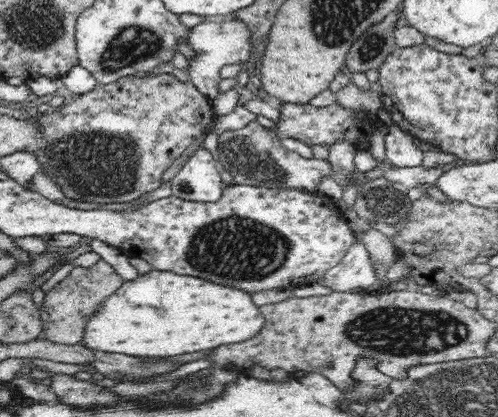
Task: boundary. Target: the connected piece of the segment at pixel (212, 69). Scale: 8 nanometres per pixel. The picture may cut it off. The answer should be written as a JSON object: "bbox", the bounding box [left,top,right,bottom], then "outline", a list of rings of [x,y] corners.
{"bbox":[187,18,251,99],"outline":[[[229,18],[222,20],[209,19],[204,23],[195,25],[187,31],[187,43],[196,53],[188,58],[188,77],[190,81],[208,99],[214,99],[218,95],[219,71],[224,65],[246,63],[250,59],[251,43],[249,42],[249,31],[243,23]]]}

